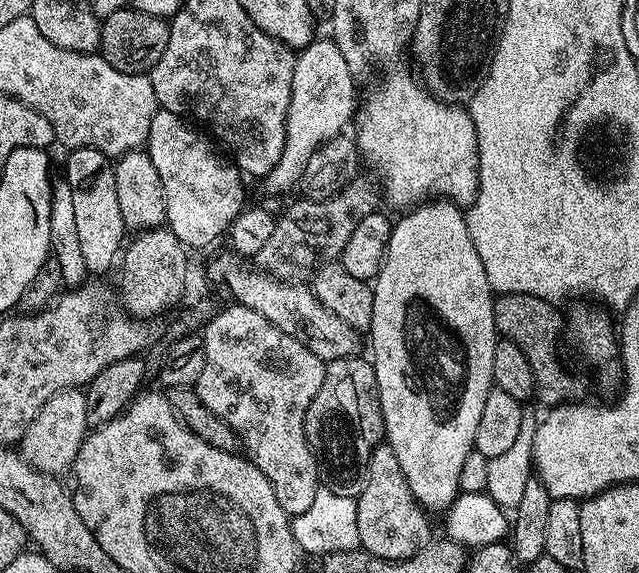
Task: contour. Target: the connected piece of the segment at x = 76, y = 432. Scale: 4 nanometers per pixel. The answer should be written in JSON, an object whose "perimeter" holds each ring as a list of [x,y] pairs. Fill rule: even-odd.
{"perimeter":[[[65,388],[52,396],[27,426],[19,441],[21,457],[35,470],[60,477],[61,472],[68,473],[72,469],[90,428],[84,391],[81,388]]]}

